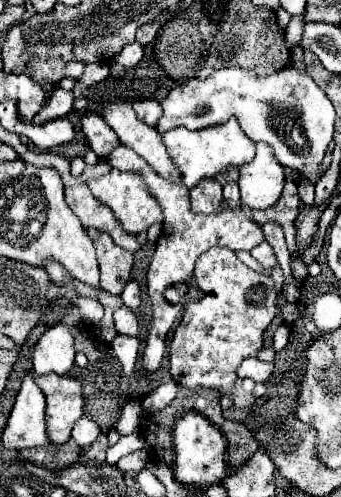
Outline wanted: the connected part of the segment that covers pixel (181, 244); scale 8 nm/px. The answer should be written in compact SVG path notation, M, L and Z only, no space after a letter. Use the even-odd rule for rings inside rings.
M118 146L108 156L108 162L116 170L138 172L142 182L146 184L148 192L156 198L156 202L160 204L162 214L164 214L162 234L156 242L156 250L154 250L154 256L152 256L152 262L150 262L150 268L148 268L148 296L150 296L150 302L152 302L154 320L152 320L152 328L150 328L150 334L148 334L148 346L146 346L144 358L142 358L146 370L156 370L160 366L164 350L166 350L166 334L172 328L178 314L184 310L184 304L168 302L164 298L164 290L170 288L172 284L188 284L188 280L192 278L194 264L196 264L196 260L202 252L206 252L214 246L224 246L224 248L230 248L234 252L252 250L254 246L258 246L264 240L264 234L262 234L262 228L242 212L242 208L230 208L226 200L222 200L220 208L214 214L192 212L190 198L188 198L188 188L180 180L162 178L150 164L146 164L146 160L142 160L138 154L134 154L126 146Z

